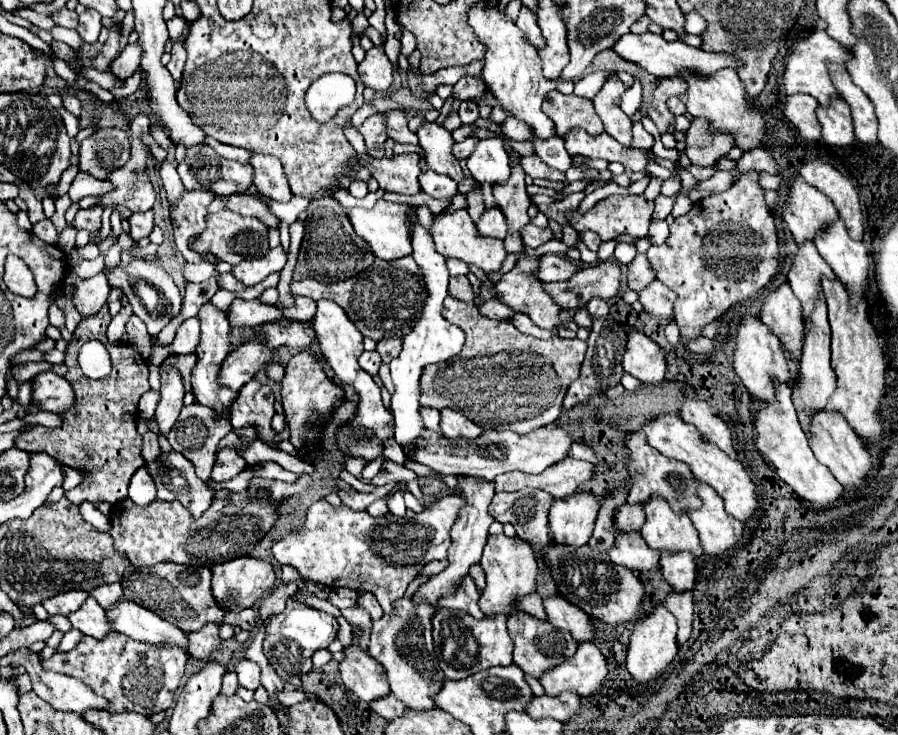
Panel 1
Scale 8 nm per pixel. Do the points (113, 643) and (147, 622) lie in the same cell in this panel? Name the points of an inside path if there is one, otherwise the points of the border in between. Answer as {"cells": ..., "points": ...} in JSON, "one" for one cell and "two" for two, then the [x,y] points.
{"cells":"two","points":[[113,631],[125,634],[140,642],[171,644],[187,651]]}

